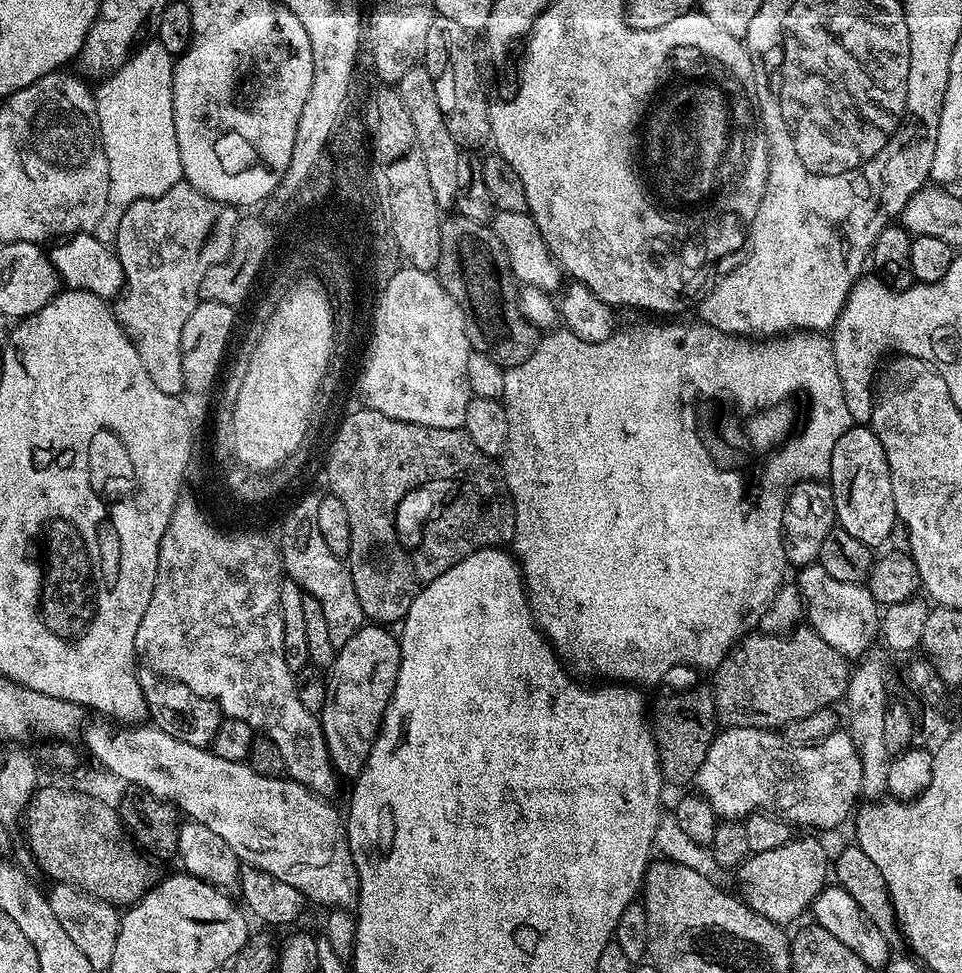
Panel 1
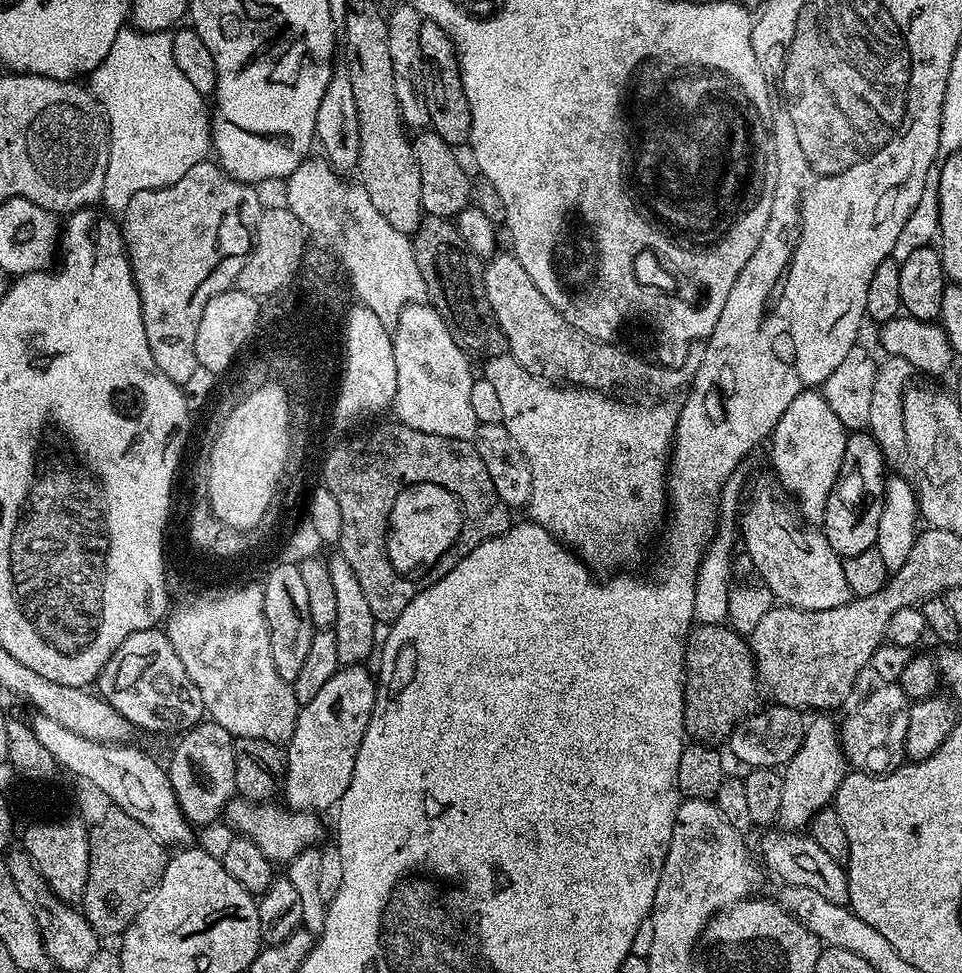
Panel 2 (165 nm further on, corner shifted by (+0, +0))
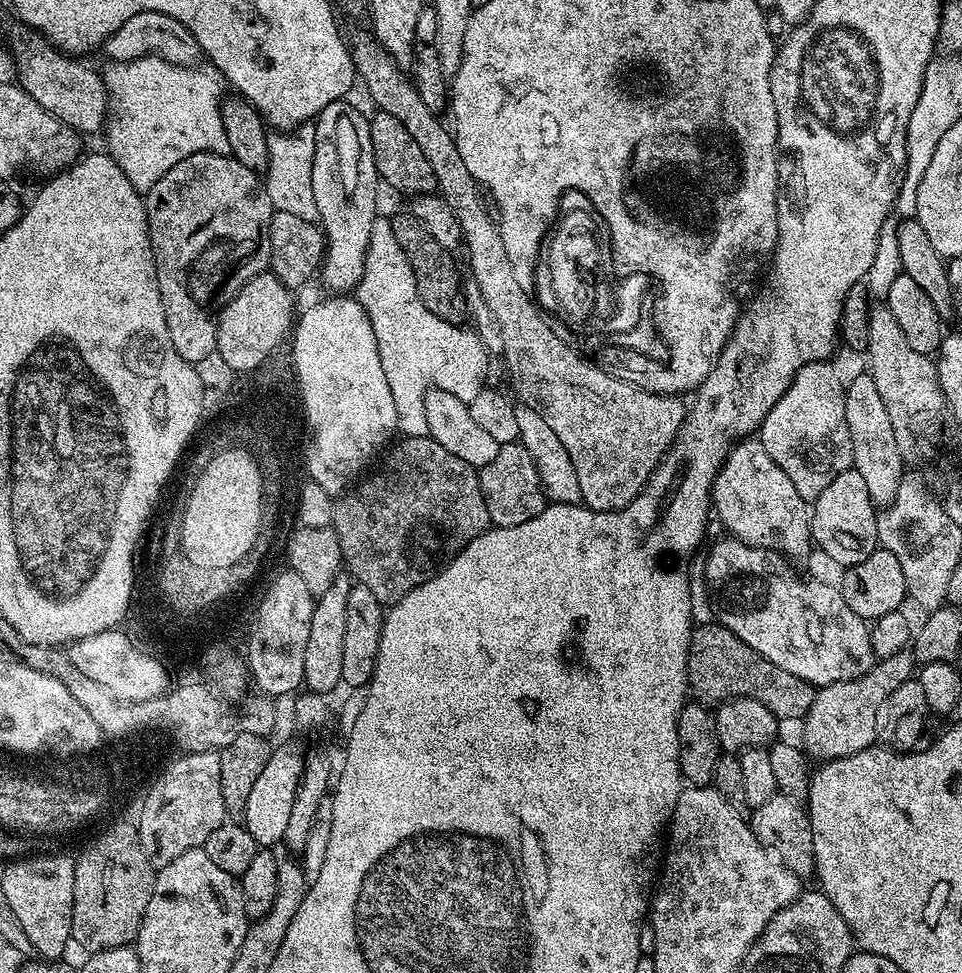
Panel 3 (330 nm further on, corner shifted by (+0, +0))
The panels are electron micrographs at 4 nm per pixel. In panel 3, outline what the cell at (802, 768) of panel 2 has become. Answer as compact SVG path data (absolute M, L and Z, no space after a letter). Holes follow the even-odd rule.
M911 651L890 654L885 660L877 659L876 665L858 678L846 682L834 682L816 688L816 697L803 718L804 744L802 748L813 761L837 760L850 754L858 754L864 748L877 743L878 708L898 686L913 679L914 657Z

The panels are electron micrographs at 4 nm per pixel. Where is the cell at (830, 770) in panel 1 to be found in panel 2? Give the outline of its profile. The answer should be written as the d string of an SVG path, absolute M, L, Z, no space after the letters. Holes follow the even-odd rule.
M884 682L876 688L839 725L840 746L844 750L845 761L857 772L867 772L869 776L884 776L905 763L906 726L910 701L900 689L899 683Z

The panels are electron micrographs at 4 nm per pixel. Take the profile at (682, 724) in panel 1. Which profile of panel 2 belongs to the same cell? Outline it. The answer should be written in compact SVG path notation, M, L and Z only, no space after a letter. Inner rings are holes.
M703 624L693 627L688 634L688 642L684 646L684 731L693 741L709 746L719 745L719 740L720 743L727 741L732 729L753 707L752 699L758 696L752 649L749 641L745 637L743 640L736 632L739 631L720 624Z

